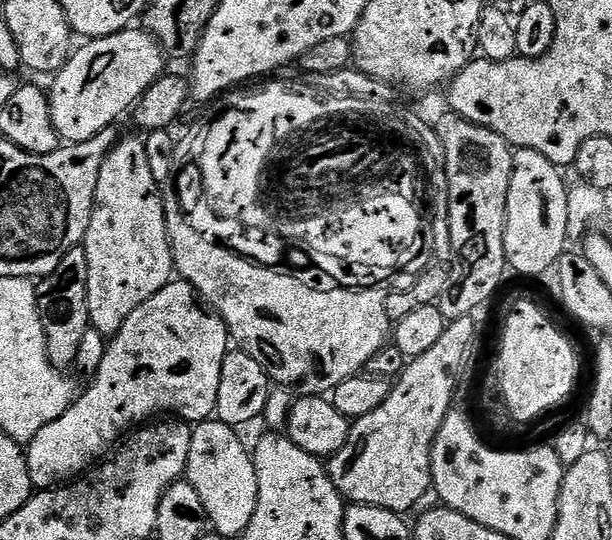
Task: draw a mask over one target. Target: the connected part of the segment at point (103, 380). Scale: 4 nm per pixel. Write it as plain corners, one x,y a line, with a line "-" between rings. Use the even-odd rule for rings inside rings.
171,281
167,287
160,289
160,293
148,297
148,301
144,301
144,305
140,305
140,309
136,309
136,313
132,313
128,317
128,321
124,321
124,325
121,329
112,336
109,342
107,342
104,361
100,361
100,369
89,380
90,388
88,388
83,395
81,392
81,394
75,398
74,402
70,404
70,408
56,421
52,421
52,425
44,425
44,429
40,429
40,433
36,433
34,440
25,448
26,460
28,461
28,473
32,477
32,485
34,488
38,491
48,491
56,487
61,487
79,478
83,473
91,470
91,468
93,468
95,464
97,464
99,460
101,460
103,456
105,456
107,452
123,438
123,436
133,432
139,425
145,424
155,417
161,416
158,415
161,411
170,411
166,413
191,425
207,422
207,420
209,420
218,410
220,369
224,369
224,357
226,356
226,352
231,350
231,347
232,340
230,338
230,332
226,329
226,323
218,314
207,308
191,283
185,281

